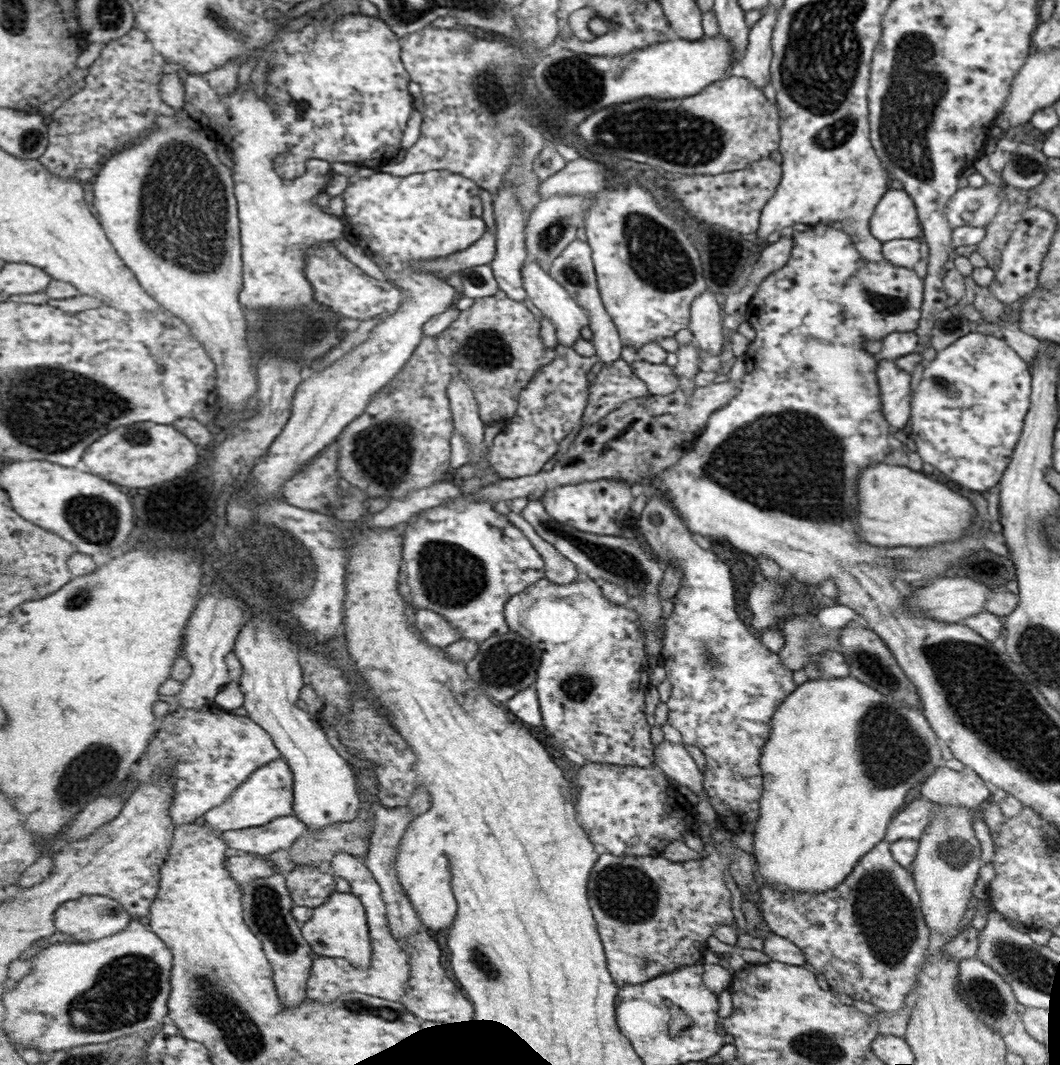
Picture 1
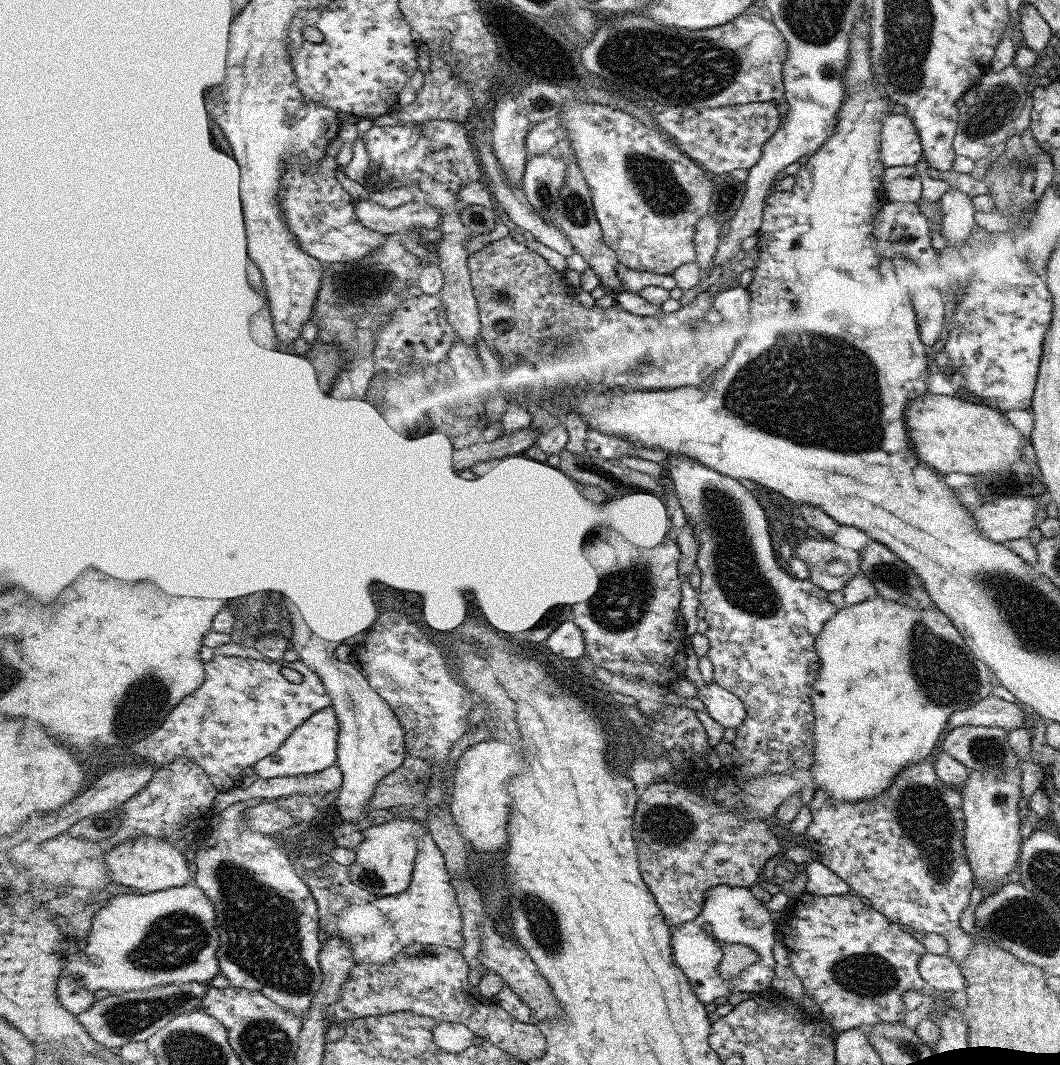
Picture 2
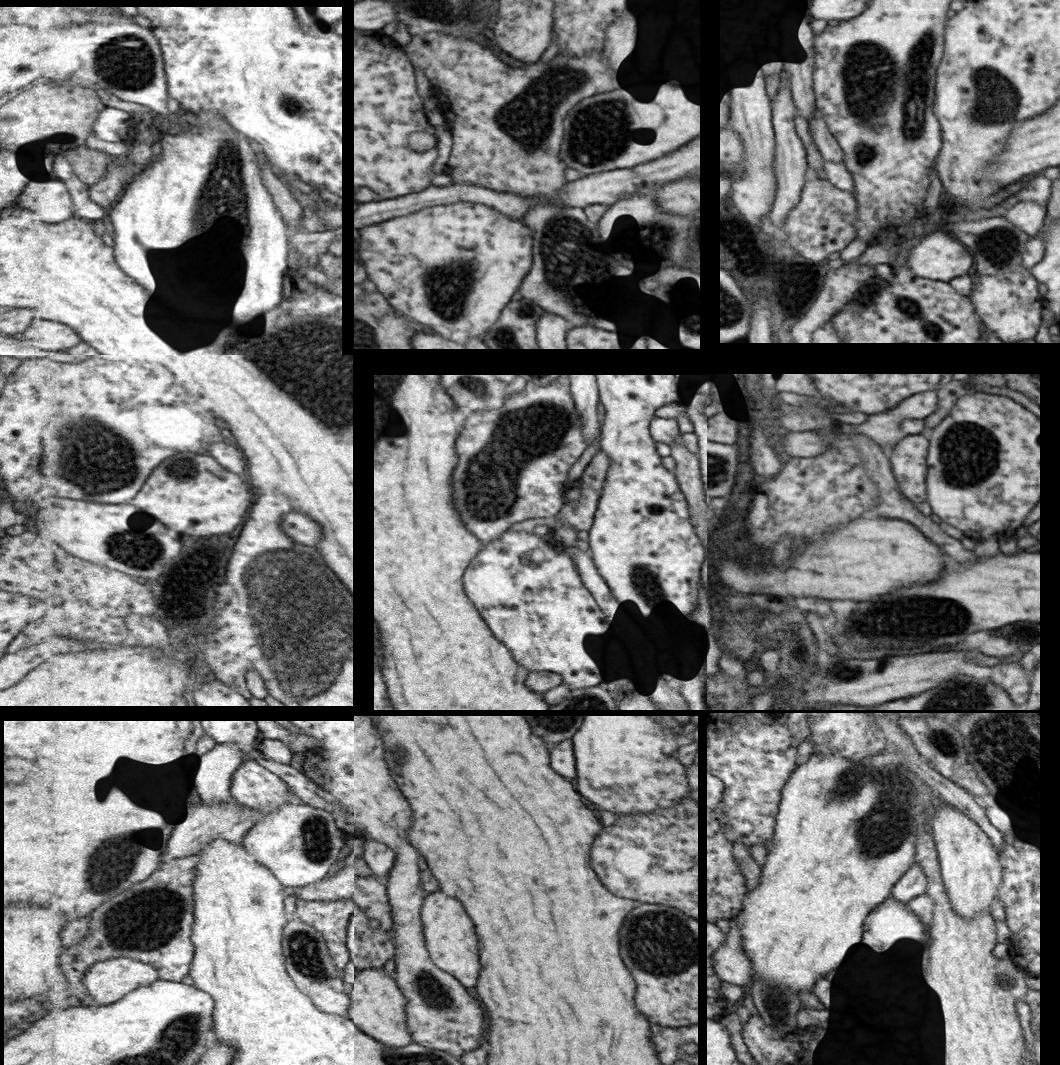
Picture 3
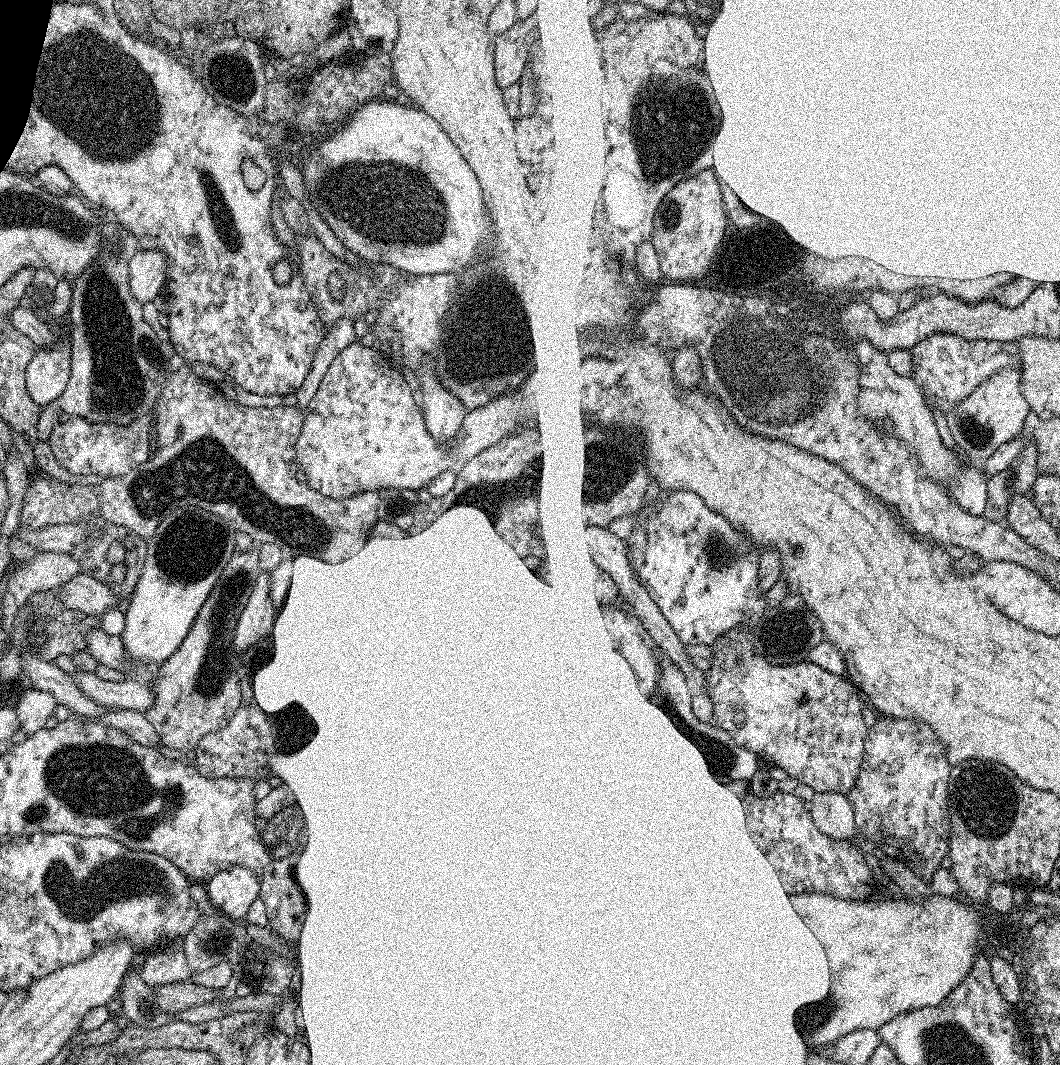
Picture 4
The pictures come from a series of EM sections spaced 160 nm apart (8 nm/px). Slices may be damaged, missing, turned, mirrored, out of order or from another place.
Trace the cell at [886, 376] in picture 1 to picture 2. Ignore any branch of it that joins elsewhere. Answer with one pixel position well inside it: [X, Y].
[930, 304]

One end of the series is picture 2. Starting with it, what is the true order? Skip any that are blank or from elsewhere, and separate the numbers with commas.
2, 1, 4, 3

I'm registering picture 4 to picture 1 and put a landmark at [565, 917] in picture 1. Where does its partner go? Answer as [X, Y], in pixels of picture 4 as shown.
[1020, 753]

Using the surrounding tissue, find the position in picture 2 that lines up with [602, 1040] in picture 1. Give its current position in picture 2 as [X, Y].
[647, 973]

